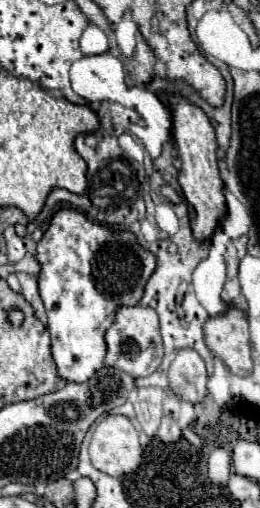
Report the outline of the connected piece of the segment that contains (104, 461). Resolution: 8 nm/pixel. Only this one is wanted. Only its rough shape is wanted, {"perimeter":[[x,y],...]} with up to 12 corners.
{"perimeter":[[130,418],[96,426],[90,460],[118,478],[140,466],[142,446]]}

